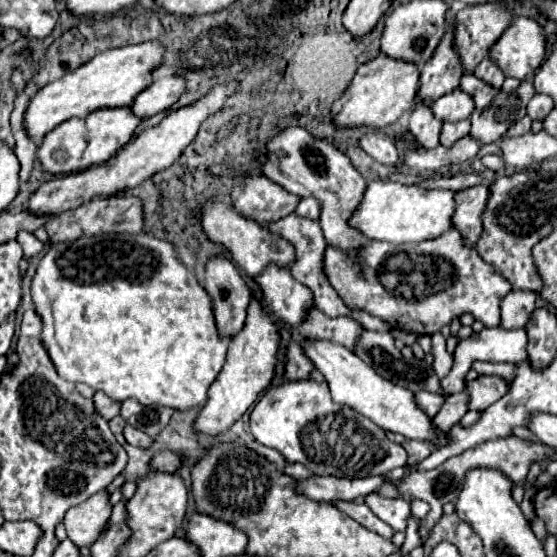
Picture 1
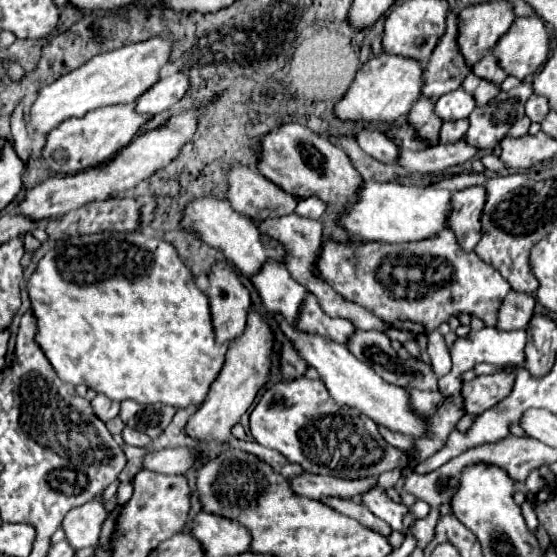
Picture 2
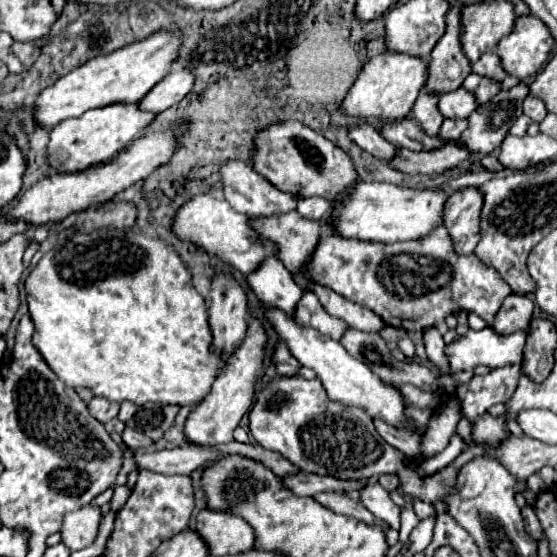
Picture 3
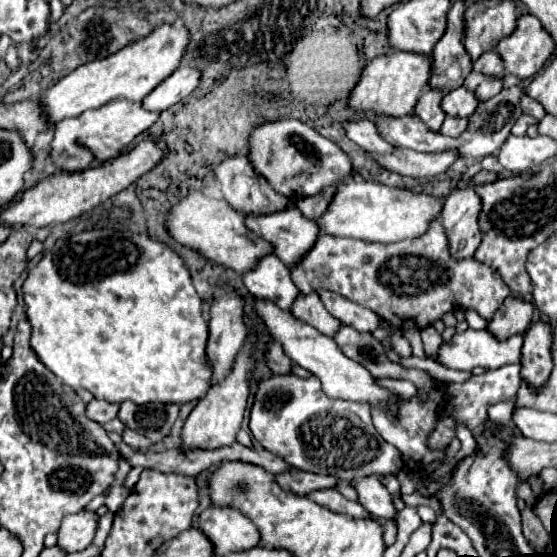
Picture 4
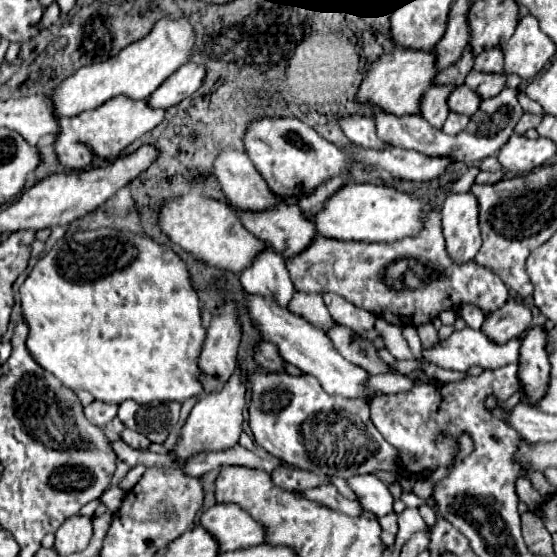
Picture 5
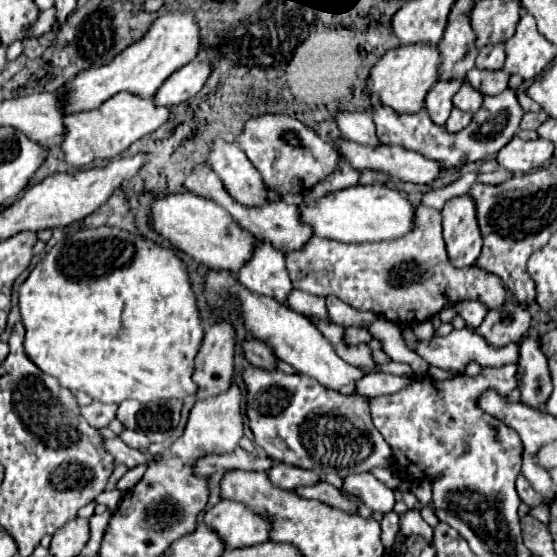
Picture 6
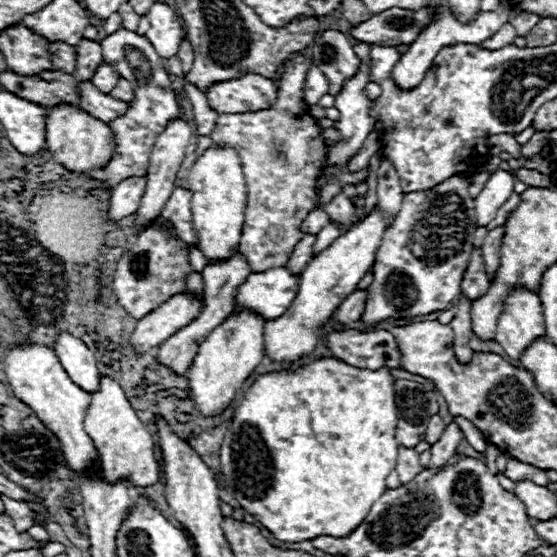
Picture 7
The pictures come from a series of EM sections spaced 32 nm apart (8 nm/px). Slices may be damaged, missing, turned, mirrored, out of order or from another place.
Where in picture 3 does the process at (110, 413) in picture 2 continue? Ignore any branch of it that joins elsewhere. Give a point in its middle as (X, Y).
(102, 409)

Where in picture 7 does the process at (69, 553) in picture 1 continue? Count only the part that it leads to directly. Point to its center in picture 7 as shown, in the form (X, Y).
(553, 530)

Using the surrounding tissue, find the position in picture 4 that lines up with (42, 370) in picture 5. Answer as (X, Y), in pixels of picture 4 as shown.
(42, 370)

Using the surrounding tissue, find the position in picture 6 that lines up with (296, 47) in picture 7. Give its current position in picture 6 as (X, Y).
(510, 288)

